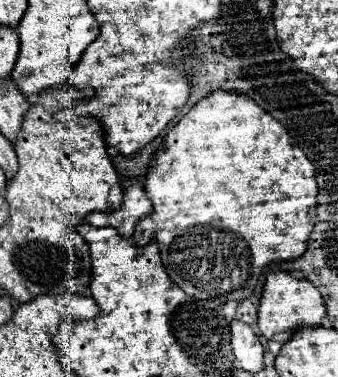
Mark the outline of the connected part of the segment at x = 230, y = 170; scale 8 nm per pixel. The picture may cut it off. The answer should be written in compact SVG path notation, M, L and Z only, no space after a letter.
M215 91L215 93L207 95L205 99L197 101L191 107L191 111L167 133L163 147L157 151L153 167L147 173L145 193L151 199L155 213L151 213L145 221L139 221L139 229L147 231L151 235L151 239L155 239L155 243L159 245L163 267L165 267L169 279L173 281L173 285L177 285L179 289L189 293L189 297L197 297L199 301L215 301L221 305L227 301L247 299L253 293L253 289L255 289L255 285L257 285L257 281L259 281L259 277L267 265L277 263L277 261L299 259L307 249L309 235L311 235L313 225L317 221L319 187L315 181L315 167L311 165L307 155L299 147L295 147L291 135L287 133L287 129L277 119L273 119L267 111L263 111L247 95L229 93L229 91Z

